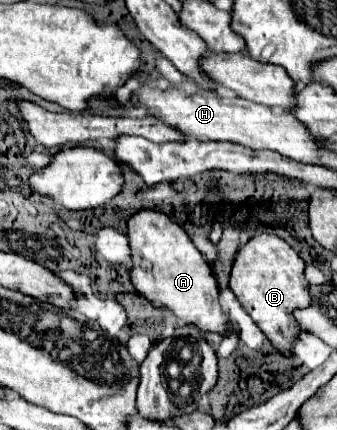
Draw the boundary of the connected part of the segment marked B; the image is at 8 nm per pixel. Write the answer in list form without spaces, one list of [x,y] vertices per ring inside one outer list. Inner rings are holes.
[[[256,234],[236,254],[230,272],[230,290],[272,346],[280,354],[292,356],[292,342],[304,332],[292,312],[312,304],[308,282],[304,278],[304,260],[276,234]]]

